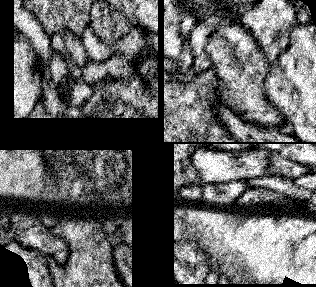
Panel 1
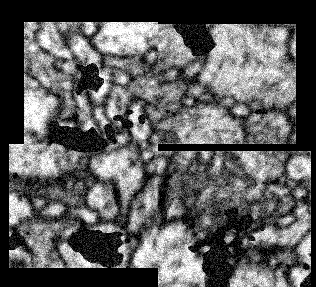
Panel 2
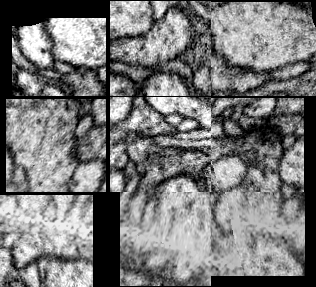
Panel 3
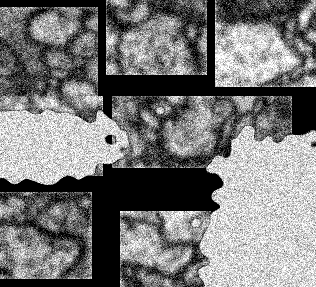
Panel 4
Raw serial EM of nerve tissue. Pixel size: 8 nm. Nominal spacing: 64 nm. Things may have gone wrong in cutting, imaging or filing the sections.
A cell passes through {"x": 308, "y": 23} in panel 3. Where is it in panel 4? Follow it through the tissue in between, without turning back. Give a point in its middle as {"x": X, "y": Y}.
{"x": 244, "y": 56}

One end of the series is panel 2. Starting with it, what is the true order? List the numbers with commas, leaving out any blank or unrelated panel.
2, 4, 1, 3

